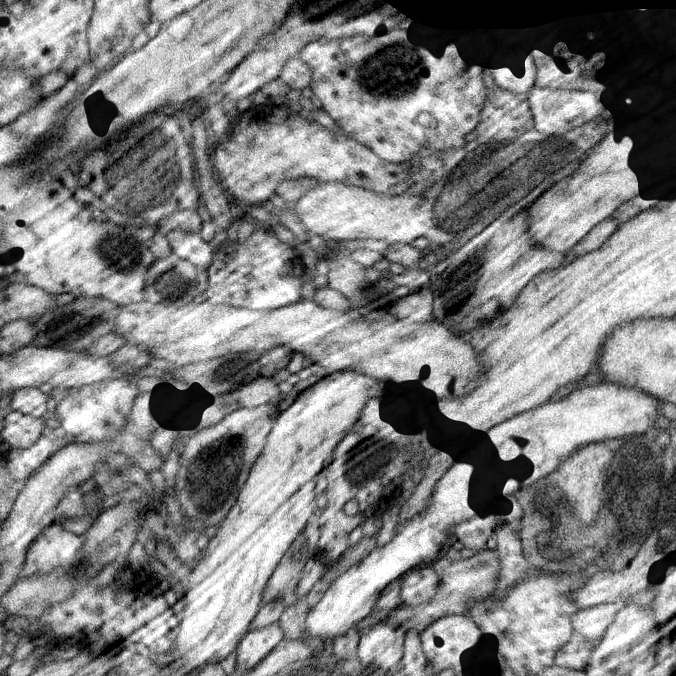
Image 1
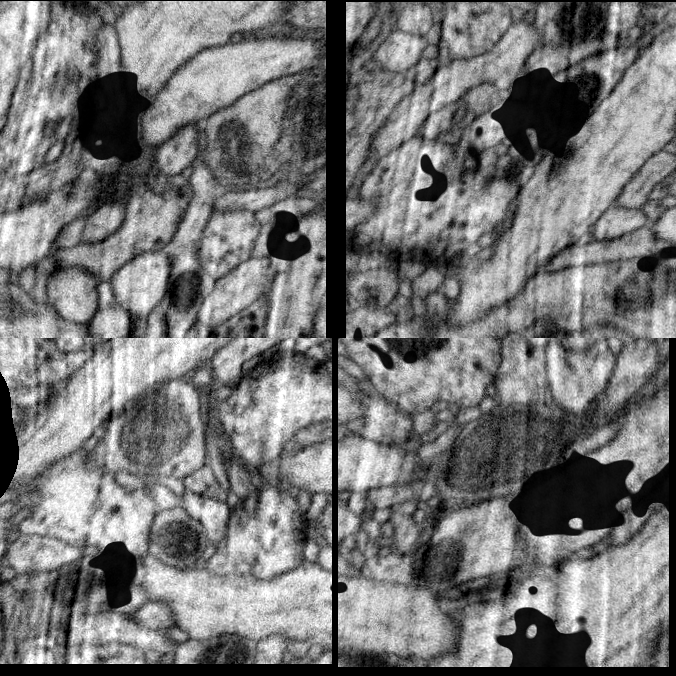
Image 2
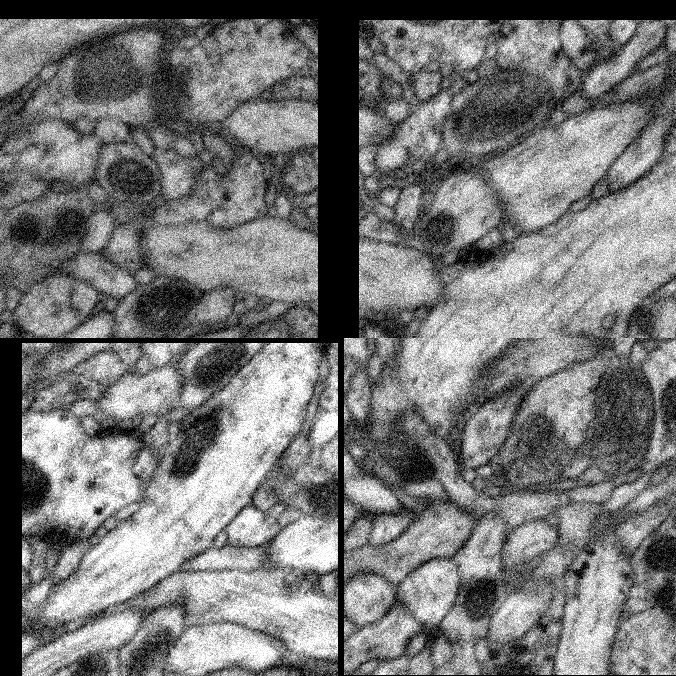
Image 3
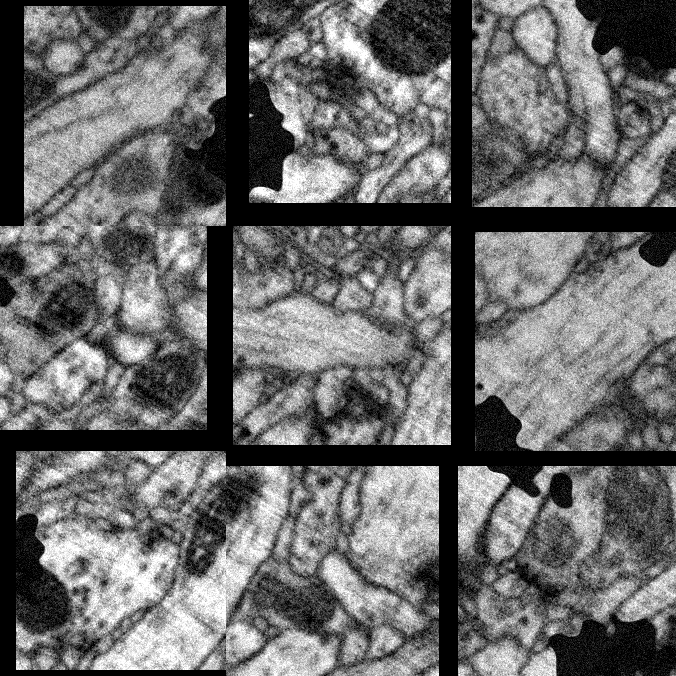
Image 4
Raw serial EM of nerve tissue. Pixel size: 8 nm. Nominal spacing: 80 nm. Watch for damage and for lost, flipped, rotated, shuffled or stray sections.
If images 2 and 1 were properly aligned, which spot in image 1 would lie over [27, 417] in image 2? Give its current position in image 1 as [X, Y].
[7, 154]

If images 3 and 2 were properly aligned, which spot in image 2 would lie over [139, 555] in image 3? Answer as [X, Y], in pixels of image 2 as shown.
[513, 262]

